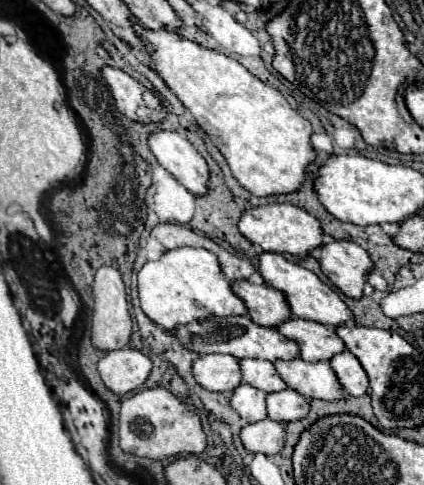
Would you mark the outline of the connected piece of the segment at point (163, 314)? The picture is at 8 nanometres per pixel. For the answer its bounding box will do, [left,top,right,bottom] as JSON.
[139,247,249,333]

